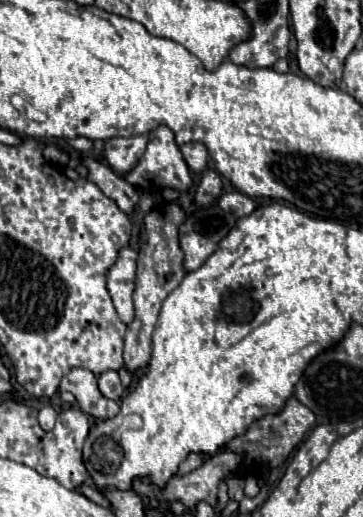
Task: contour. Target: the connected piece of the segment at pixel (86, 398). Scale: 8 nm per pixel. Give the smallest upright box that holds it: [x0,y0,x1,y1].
[60,368,120,420]

